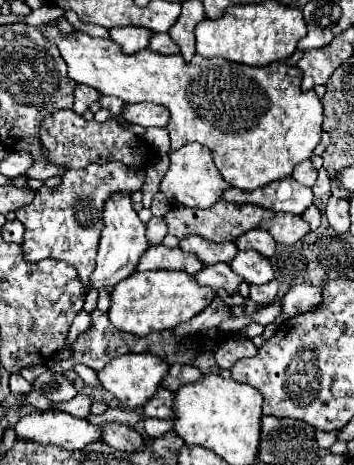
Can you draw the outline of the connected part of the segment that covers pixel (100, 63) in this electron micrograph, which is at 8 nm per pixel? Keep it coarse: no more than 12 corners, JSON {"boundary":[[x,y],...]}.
{"boundary":[[58,34],[68,74],[170,110],[172,150],[200,142],[254,190],[322,136],[302,72]]}

